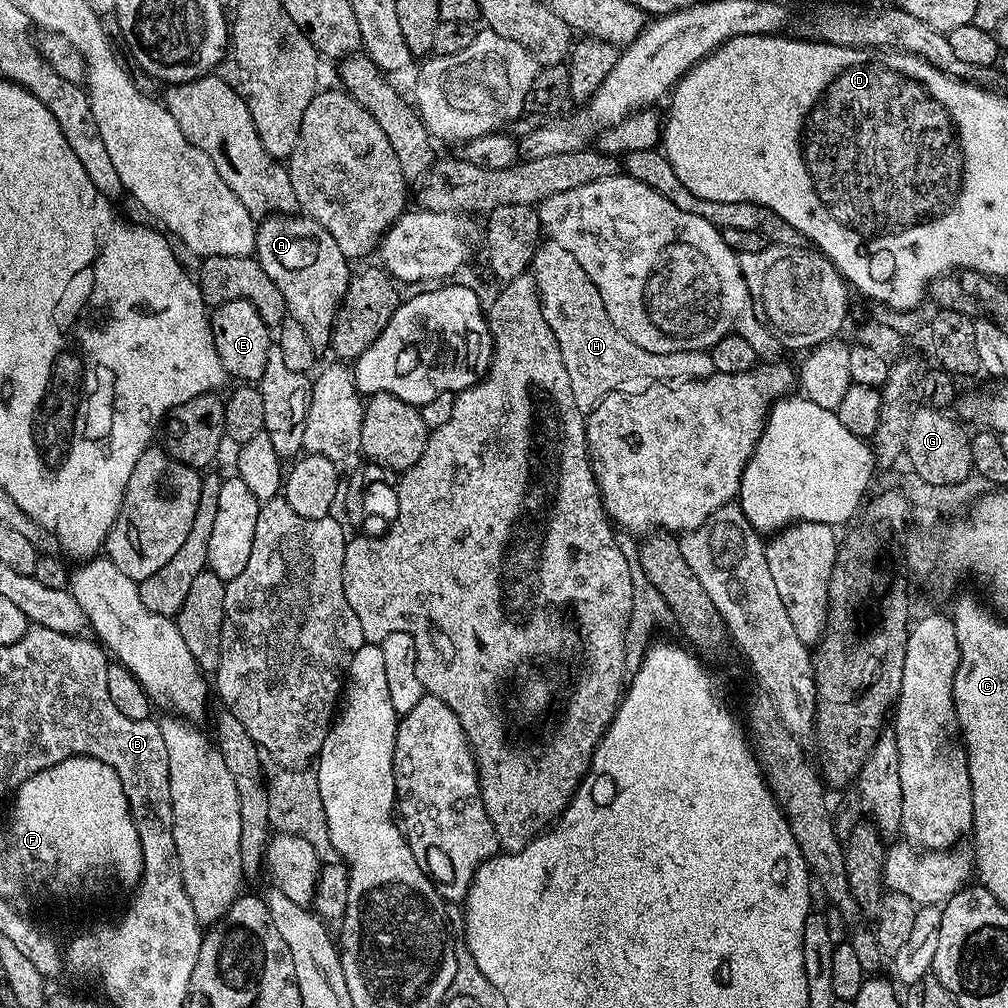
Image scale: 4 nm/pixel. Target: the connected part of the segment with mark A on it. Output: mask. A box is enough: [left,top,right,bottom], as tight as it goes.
[254,214,354,353]

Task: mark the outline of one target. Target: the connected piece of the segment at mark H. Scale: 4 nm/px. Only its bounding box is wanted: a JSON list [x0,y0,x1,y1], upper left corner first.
[530,264,716,410]

